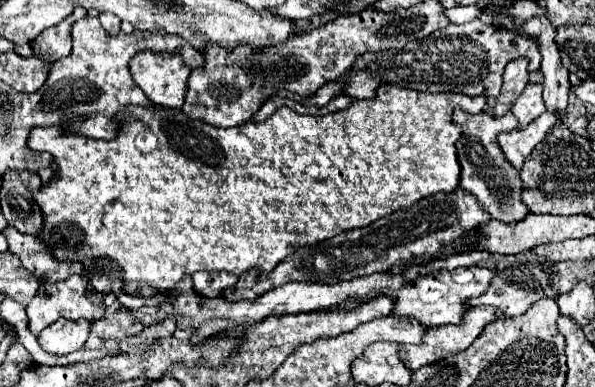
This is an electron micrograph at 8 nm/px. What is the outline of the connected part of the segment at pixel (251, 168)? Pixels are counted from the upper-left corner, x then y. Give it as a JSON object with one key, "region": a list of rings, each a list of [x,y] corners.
{"region":[[[379,85],[375,99],[353,101],[347,109],[327,113],[323,117],[297,115],[289,107],[279,107],[265,121],[255,121],[255,123],[247,121],[243,125],[229,127],[229,129],[221,129],[221,127],[213,127],[213,125],[203,123],[203,121],[189,119],[179,109],[169,109],[169,107],[159,107],[159,105],[155,109],[129,105],[125,111],[119,111],[117,113],[119,131],[117,131],[117,137],[111,141],[97,141],[97,139],[69,133],[67,125],[71,121],[79,121],[83,117],[63,119],[55,125],[49,125],[49,127],[33,127],[29,133],[29,139],[27,139],[27,147],[33,151],[51,153],[55,159],[55,165],[57,165],[49,183],[45,183],[39,193],[35,193],[35,201],[43,213],[43,227],[41,227],[39,239],[45,245],[49,245],[49,249],[57,261],[79,261],[85,267],[89,281],[91,281],[91,287],[95,291],[105,293],[105,295],[113,293],[119,299],[119,303],[127,305],[129,309],[139,309],[143,305],[163,303],[169,297],[167,289],[171,289],[175,283],[179,283],[185,273],[229,271],[233,275],[241,275],[243,271],[249,271],[253,267],[257,271],[269,273],[275,269],[275,265],[281,259],[291,255],[297,247],[313,245],[317,241],[335,237],[341,231],[371,225],[373,221],[377,221],[393,211],[407,209],[407,207],[415,205],[419,199],[429,197],[437,191],[451,193],[459,185],[459,161],[455,155],[455,151],[457,151],[455,141],[459,137],[459,127],[451,123],[451,113],[453,113],[455,103],[469,113],[479,113],[485,109],[487,99],[459,95],[459,93],[457,95],[447,95],[447,93],[433,95],[429,91],[421,93],[415,89],[401,89],[395,85],[391,85],[391,87]]]}

